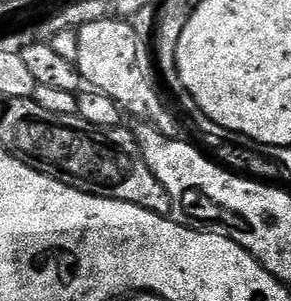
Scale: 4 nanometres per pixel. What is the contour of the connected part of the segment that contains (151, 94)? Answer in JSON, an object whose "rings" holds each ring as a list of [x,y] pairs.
{"rings":[[[107,17],[78,28],[77,33],[80,53],[76,66],[82,74],[83,84],[100,93],[108,93],[108,97],[119,103],[127,116],[135,115],[135,120],[151,123],[165,135],[174,135],[174,119],[166,112],[158,96],[160,83],[156,78],[151,48],[138,40],[133,22],[122,17]]]}

